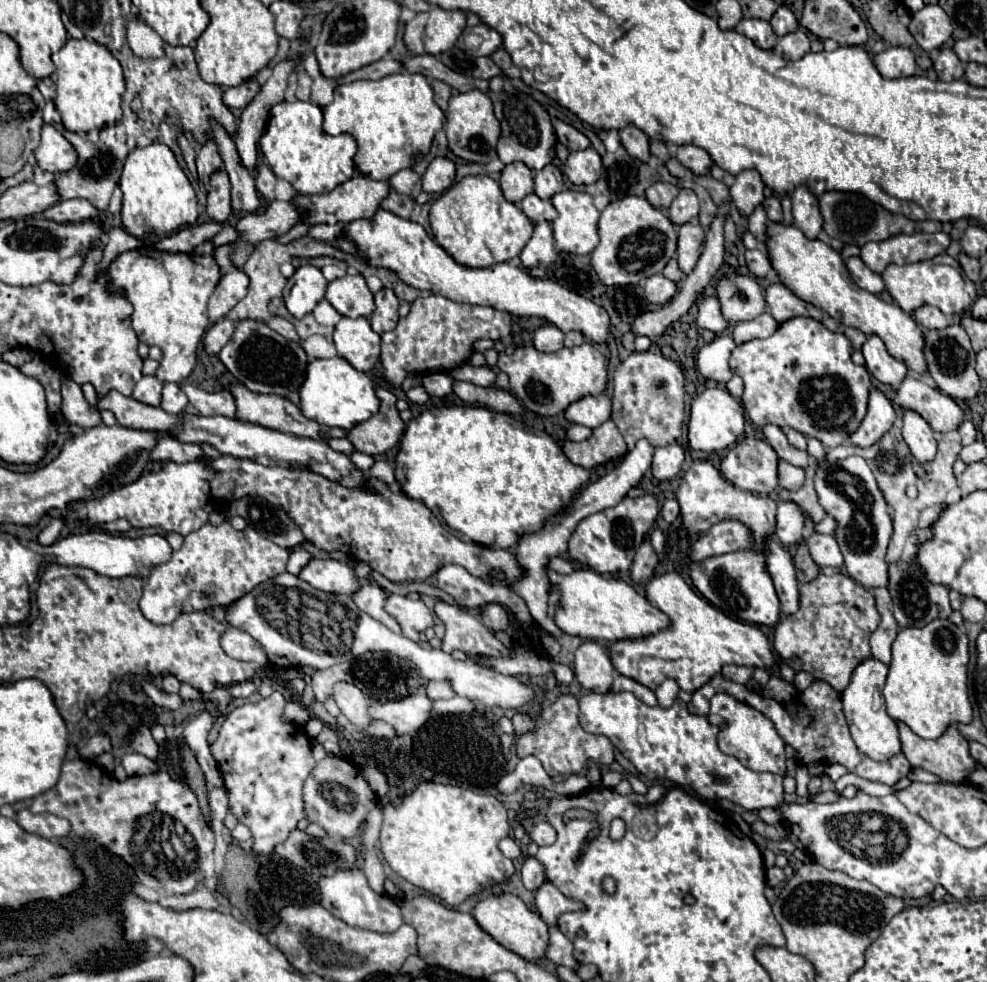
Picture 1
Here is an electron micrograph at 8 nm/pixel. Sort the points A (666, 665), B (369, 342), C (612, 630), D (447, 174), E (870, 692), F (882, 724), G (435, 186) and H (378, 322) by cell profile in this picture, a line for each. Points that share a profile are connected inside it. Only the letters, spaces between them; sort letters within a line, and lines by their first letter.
A
B
C
D G
E F
H

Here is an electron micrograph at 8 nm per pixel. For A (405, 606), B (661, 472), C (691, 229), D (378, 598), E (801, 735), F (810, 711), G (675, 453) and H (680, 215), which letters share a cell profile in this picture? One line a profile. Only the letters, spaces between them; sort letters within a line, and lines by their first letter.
A
B G
C
D
E F
H

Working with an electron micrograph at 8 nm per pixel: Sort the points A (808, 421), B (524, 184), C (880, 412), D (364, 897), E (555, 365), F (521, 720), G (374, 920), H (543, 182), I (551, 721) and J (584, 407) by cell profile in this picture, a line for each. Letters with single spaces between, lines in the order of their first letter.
A
B
C
D G
E
F
H
I
J

